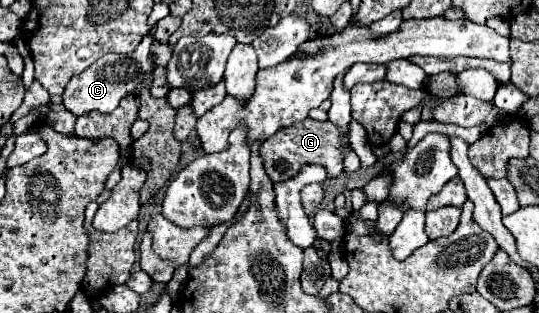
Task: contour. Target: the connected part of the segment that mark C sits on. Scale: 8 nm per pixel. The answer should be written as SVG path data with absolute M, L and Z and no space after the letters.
M149 35L141 41L141 45L133 53L105 55L105 57L97 59L91 67L87 67L81 75L73 77L63 91L65 109L71 111L73 115L85 115L89 111L99 111L99 113L113 111L125 95L131 95L135 89L141 87L141 81L145 81L145 77L149 77L149 73L153 69L153 59L151 59L153 41L155 39Z

